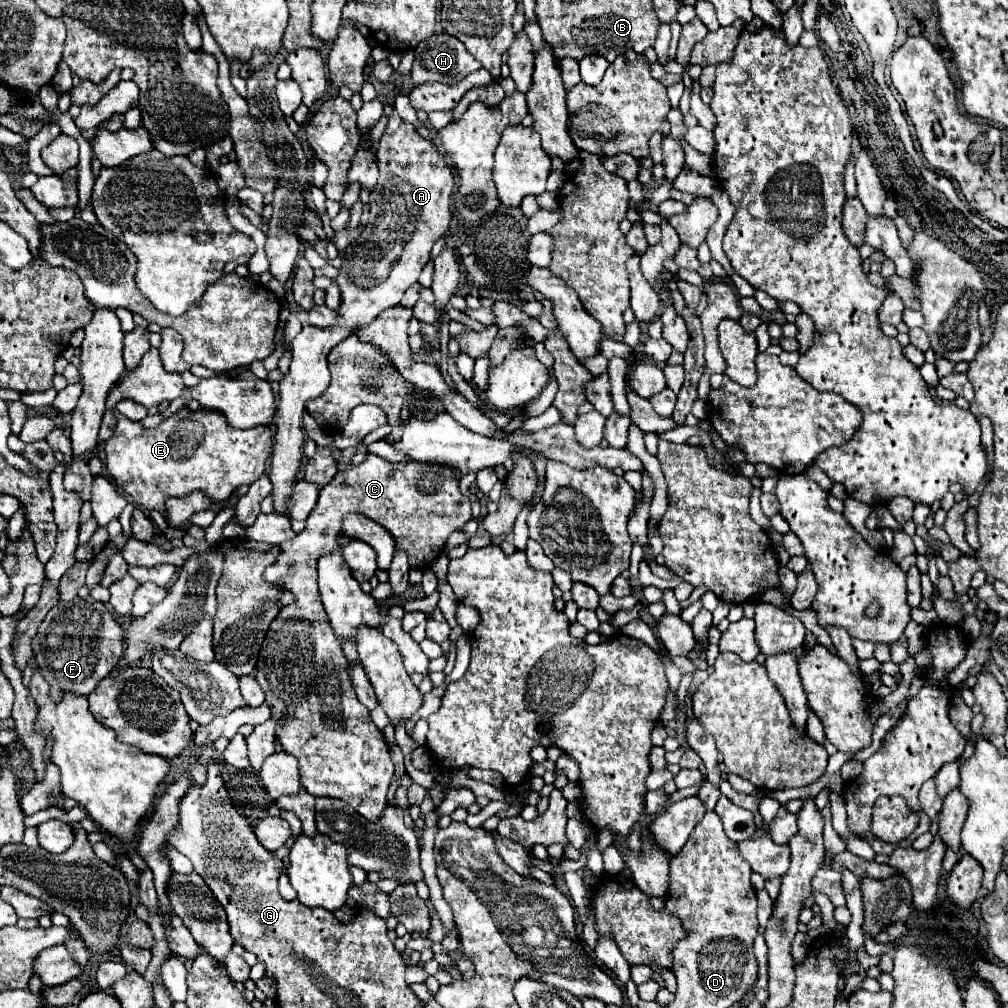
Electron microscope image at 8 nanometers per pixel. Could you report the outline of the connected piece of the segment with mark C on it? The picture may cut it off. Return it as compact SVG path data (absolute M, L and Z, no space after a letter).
M369 454L363 464L353 466L345 472L337 472L337 476L325 488L321 488L317 506L307 518L307 528L297 538L281 544L281 554L277 562L271 564L263 574L265 580L277 582L279 586L291 590L297 596L297 602L293 606L285 606L279 612L277 618L283 622L273 622L269 626L257 662L257 680L265 690L265 700L271 706L271 714L273 718L285 718L283 724L277 728L277 738L283 750L299 760L301 784L307 792L311 792L313 796L341 798L367 820L377 822L379 814L387 806L387 788L393 780L395 766L391 762L389 746L385 744L383 732L371 722L369 710L357 700L351 678L347 674L349 662L343 656L331 624L327 622L327 614L323 610L317 590L315 562L321 554L336 548L337 530L341 530L343 518L347 514L363 514L379 522L393 534L397 550L405 550L409 554L411 568L427 568L443 552L449 534L471 520L471 502L459 492L459 480L455 480L453 472L445 466L423 462L393 464L375 454Z

